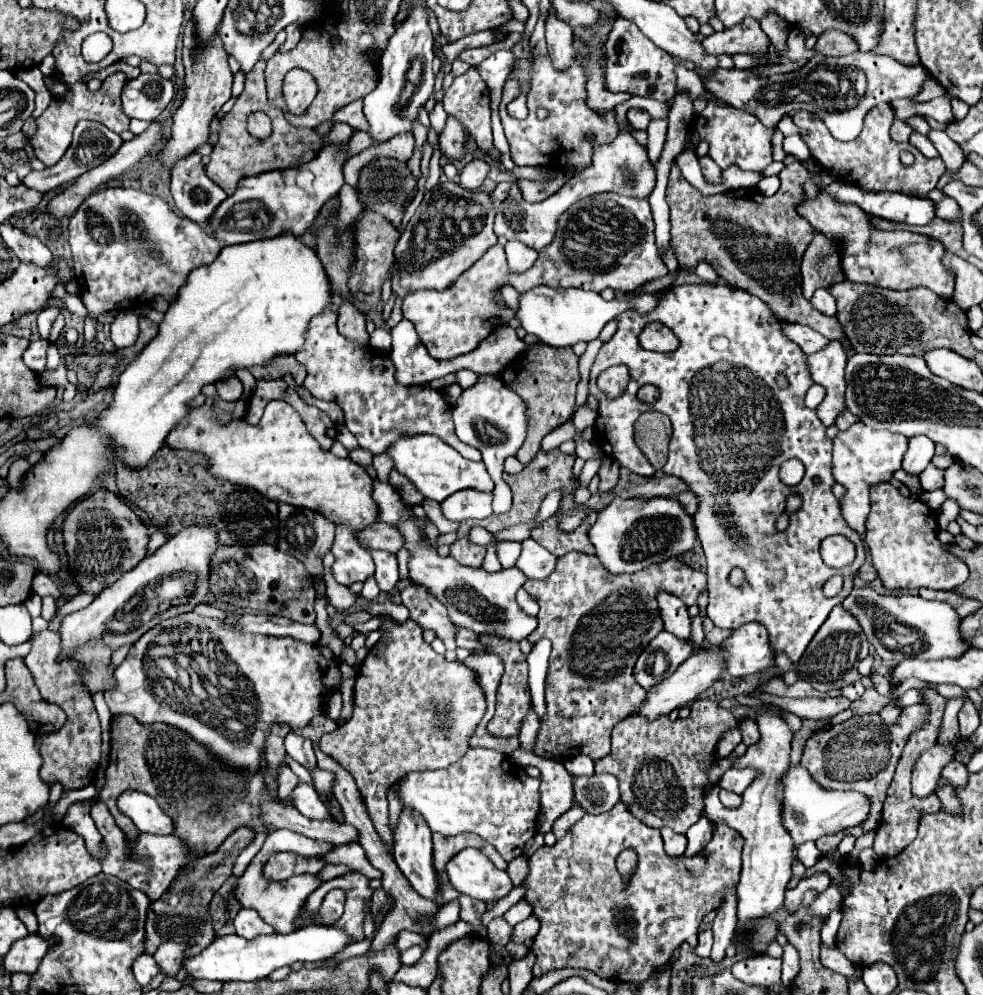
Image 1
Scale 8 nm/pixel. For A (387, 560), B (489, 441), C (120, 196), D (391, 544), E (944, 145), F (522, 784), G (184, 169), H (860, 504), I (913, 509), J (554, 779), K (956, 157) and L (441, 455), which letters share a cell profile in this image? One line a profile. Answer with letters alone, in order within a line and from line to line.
A
B
C
D
E K
F
G
H
I
J
L

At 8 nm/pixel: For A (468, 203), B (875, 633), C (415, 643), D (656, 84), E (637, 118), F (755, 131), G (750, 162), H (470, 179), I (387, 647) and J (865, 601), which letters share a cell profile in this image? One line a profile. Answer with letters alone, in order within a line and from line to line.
A
B J
C I
D
E
F G
H

